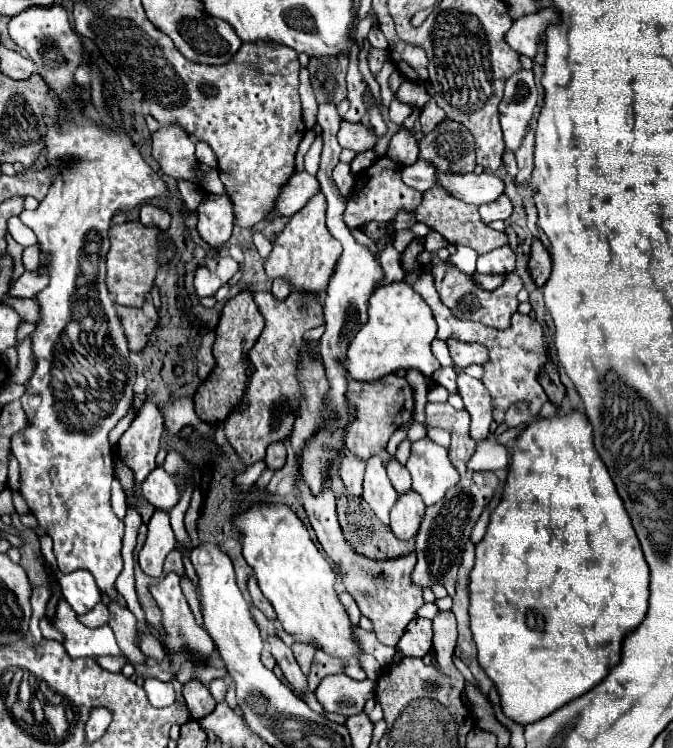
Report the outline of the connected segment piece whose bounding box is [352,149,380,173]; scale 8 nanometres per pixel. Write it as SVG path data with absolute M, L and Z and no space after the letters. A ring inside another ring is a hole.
M372 149L372 151L364 151L364 153L360 153L360 155L352 161L352 173L360 173L360 171L368 169L378 157L380 157L380 155L376 155L374 149Z

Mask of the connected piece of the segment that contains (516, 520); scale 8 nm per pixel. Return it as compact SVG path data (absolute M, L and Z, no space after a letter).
M574 411L572 415L556 415L552 419L536 421L532 423L526 431L516 441L516 447L510 451L510 475L504 485L504 495L498 507L490 515L490 525L484 535L484 539L476 545L476 563L470 571L470 583L468 583L468 593L470 593L470 631L472 639L478 647L478 663L484 669L484 673L490 677L494 683L500 703L502 703L502 713L510 717L512 721L520 725L530 725L536 723L558 707L564 707L572 699L584 695L596 683L600 683L608 669L614 667L620 661L620 647L622 639L634 631L642 621L644 615L648 613L648 583L650 583L650 571L648 563L644 559L640 541L634 533L634 527L628 519L628 513L624 509L624 503L620 495L616 493L614 481L608 475L606 465L598 457L594 443L592 443L592 425L586 419L584 413Z

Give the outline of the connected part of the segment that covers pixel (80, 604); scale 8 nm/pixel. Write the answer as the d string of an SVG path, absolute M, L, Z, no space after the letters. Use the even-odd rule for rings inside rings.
M78 569L72 575L58 573L58 581L62 585L64 599L78 615L84 615L100 601L100 589L96 587L94 577L84 569Z

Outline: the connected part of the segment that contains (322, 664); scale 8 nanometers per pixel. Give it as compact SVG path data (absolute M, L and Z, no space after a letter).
M316 651L314 661L312 661L312 669L310 669L310 675L308 675L310 689L316 691L322 677L332 675L332 673L342 673L342 671L344 671L342 659L336 659L334 655L324 655L324 651Z

